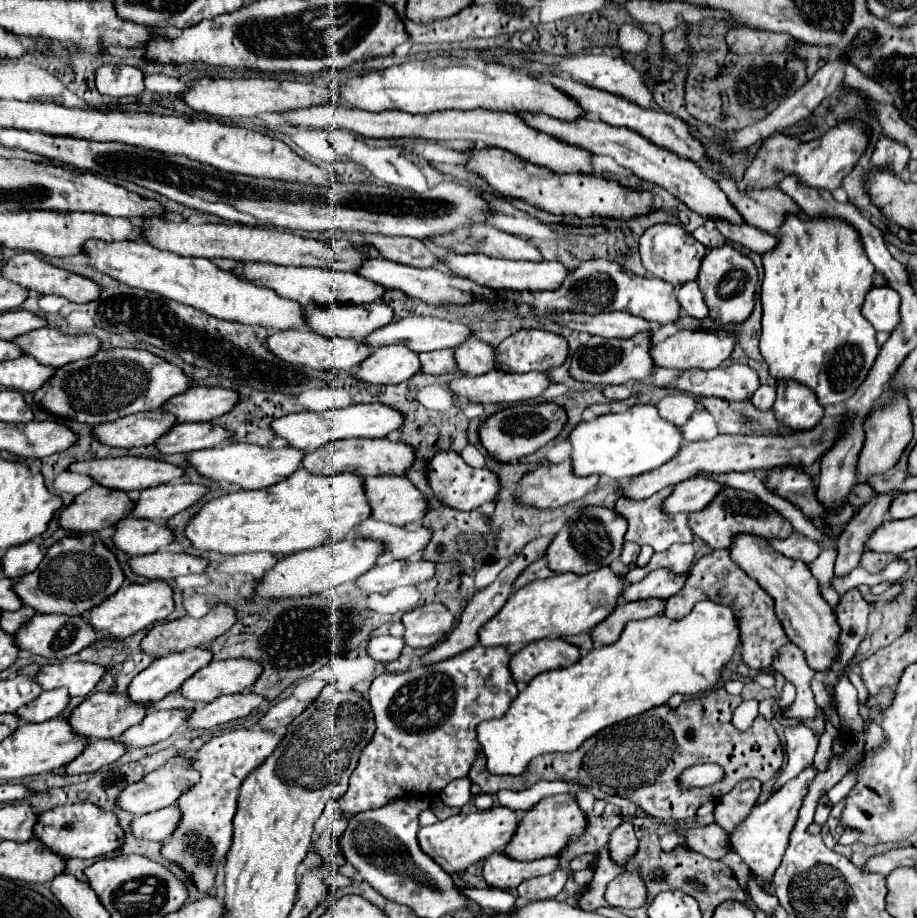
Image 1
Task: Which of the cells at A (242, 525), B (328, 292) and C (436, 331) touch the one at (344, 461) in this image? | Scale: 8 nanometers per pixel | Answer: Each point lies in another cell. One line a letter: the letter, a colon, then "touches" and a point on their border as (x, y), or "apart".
A: touches (331, 474)
B: apart
C: apart

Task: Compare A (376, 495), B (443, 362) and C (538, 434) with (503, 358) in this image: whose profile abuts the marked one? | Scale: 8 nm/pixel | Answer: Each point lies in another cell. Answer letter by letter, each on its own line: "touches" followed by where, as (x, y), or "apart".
A: apart
B: apart
C: apart

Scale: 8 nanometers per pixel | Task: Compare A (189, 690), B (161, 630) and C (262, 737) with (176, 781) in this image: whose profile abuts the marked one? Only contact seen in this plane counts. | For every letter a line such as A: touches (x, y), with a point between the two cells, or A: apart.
A: apart
B: apart
C: touches (194, 783)

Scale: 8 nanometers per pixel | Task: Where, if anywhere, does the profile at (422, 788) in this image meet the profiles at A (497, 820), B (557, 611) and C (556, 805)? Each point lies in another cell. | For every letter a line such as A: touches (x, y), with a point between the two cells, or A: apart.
A: apart
B: touches (491, 646)
C: apart

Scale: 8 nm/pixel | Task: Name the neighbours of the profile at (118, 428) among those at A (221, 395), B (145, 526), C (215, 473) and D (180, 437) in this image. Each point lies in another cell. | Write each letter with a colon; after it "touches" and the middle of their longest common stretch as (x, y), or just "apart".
A: touches (169, 413)
B: apart
C: apart
D: touches (163, 434)

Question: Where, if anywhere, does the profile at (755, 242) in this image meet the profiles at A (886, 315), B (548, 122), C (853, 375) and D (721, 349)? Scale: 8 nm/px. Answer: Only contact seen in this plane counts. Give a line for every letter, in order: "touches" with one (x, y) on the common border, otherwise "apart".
A: apart
B: touches (729, 221)
C: touches (774, 247)
D: apart

